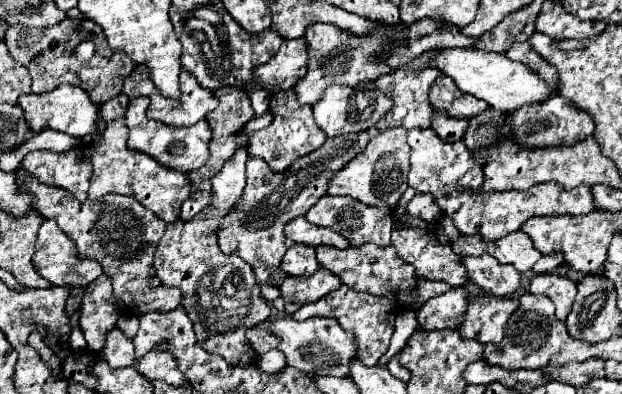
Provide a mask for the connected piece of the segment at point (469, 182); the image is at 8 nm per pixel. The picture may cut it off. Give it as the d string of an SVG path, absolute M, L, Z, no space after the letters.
M411 129L409 131L409 147L411 147L411 171L409 171L409 187L419 193L431 193L435 203L441 207L443 215L451 217L457 229L463 235L473 235L475 231L483 237L483 241L497 241L521 227L529 217L543 215L587 215L597 211L597 205L591 197L589 185L579 185L575 189L563 189L559 185L543 183L535 185L527 191L493 191L479 193L477 189L483 185L481 165L475 161L465 143L449 143L443 141L435 129Z

